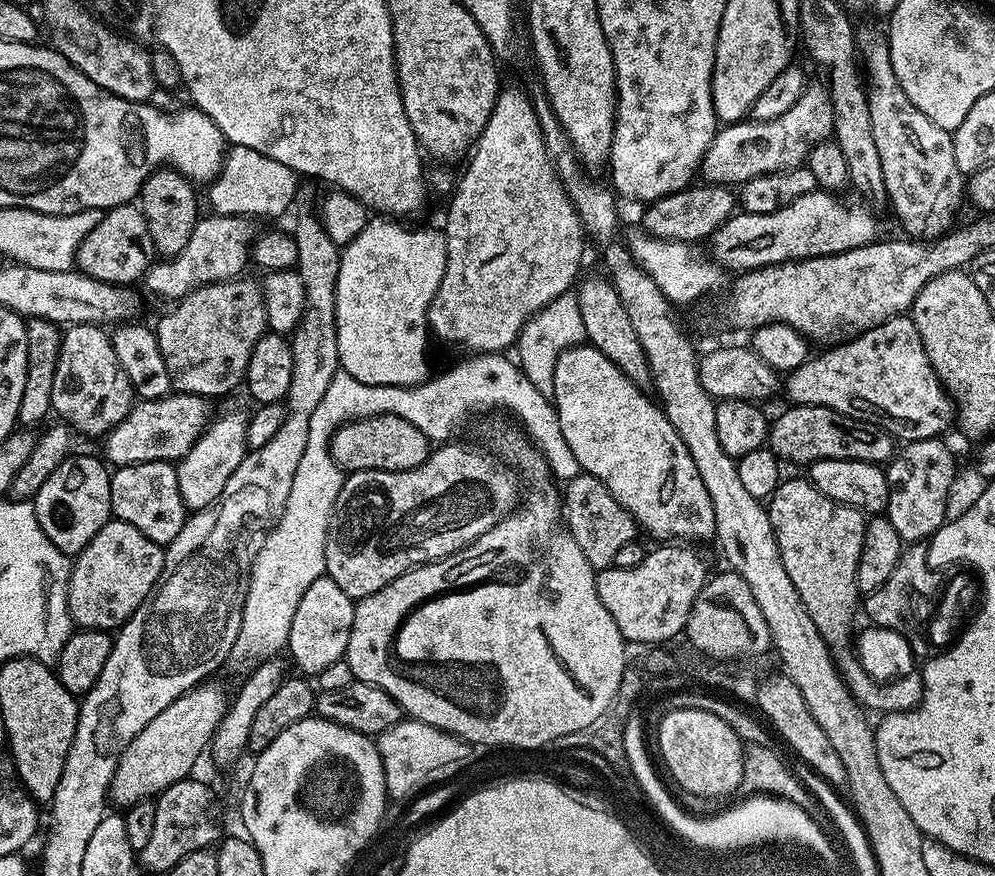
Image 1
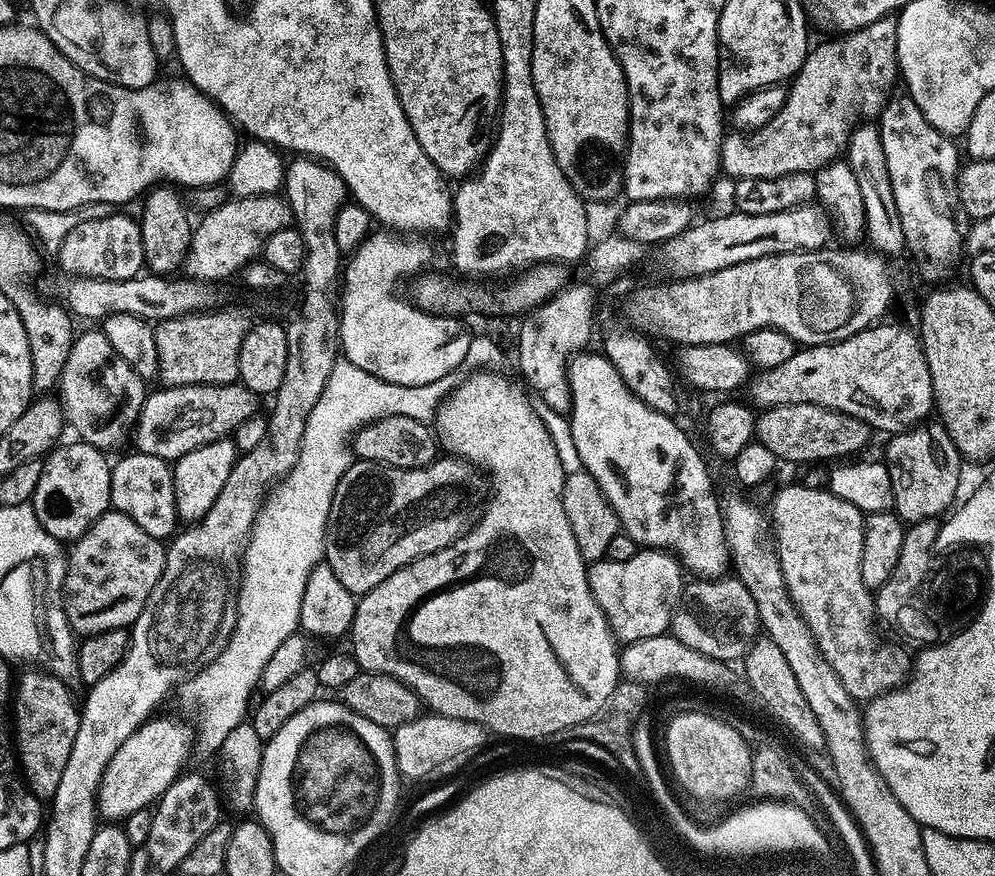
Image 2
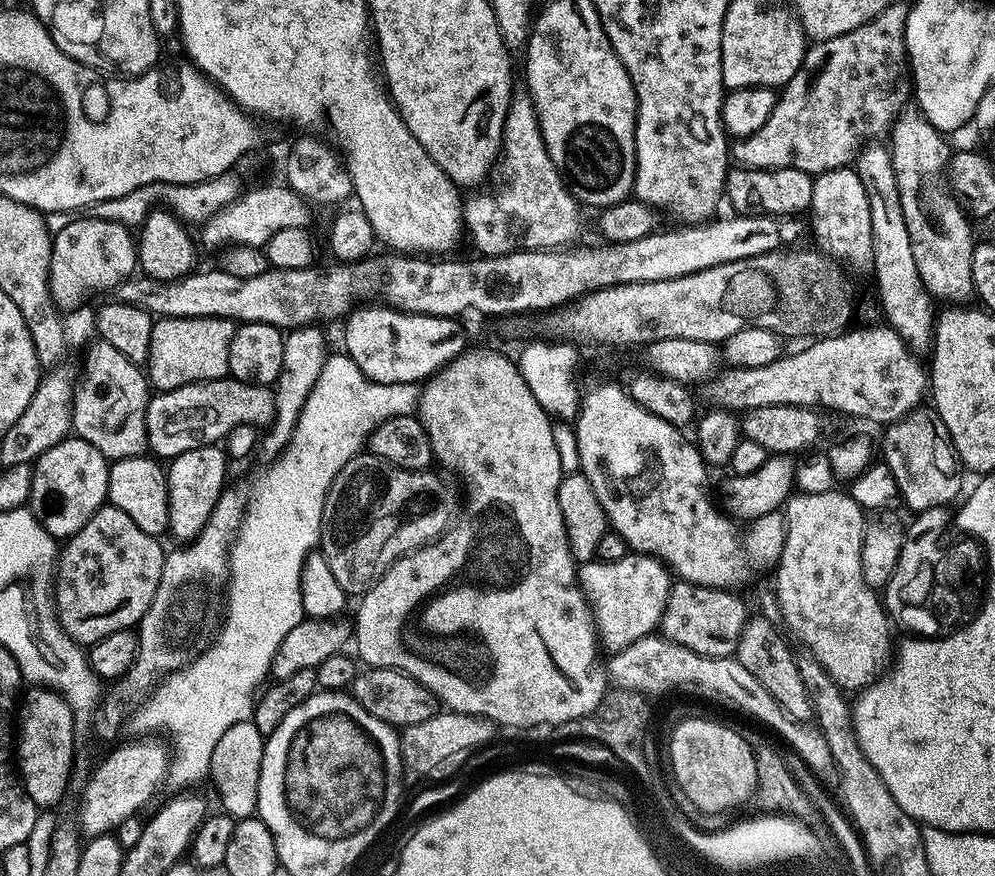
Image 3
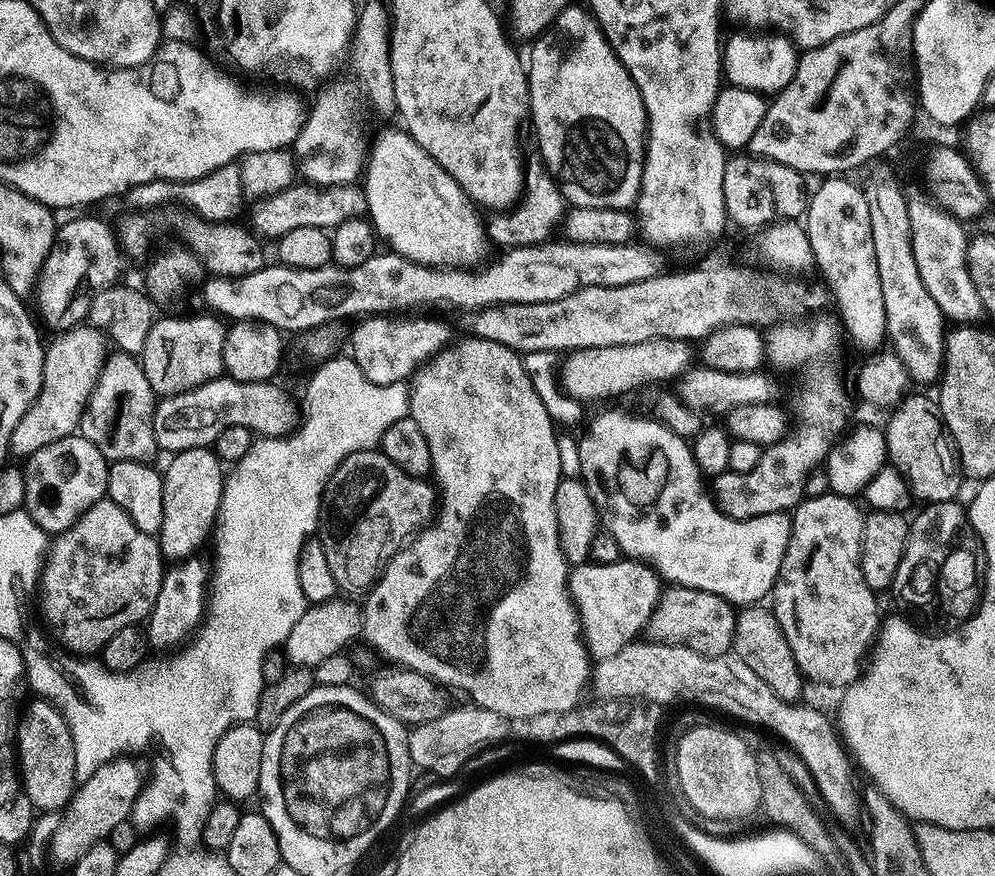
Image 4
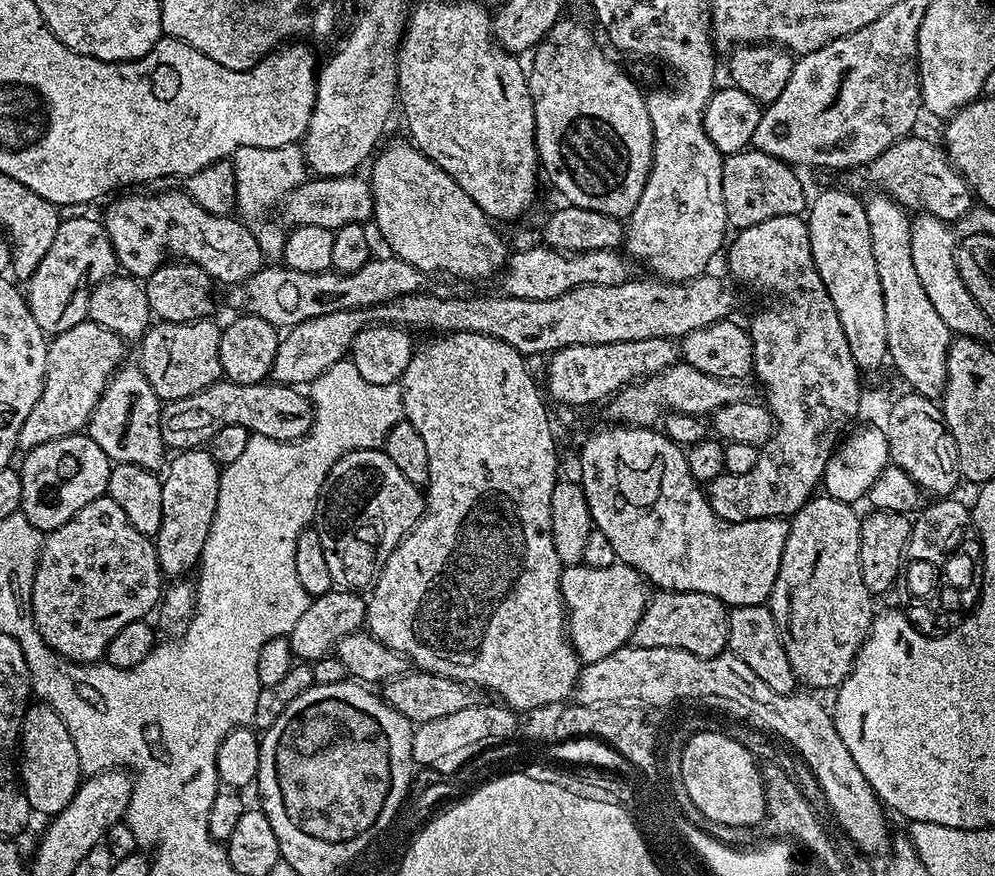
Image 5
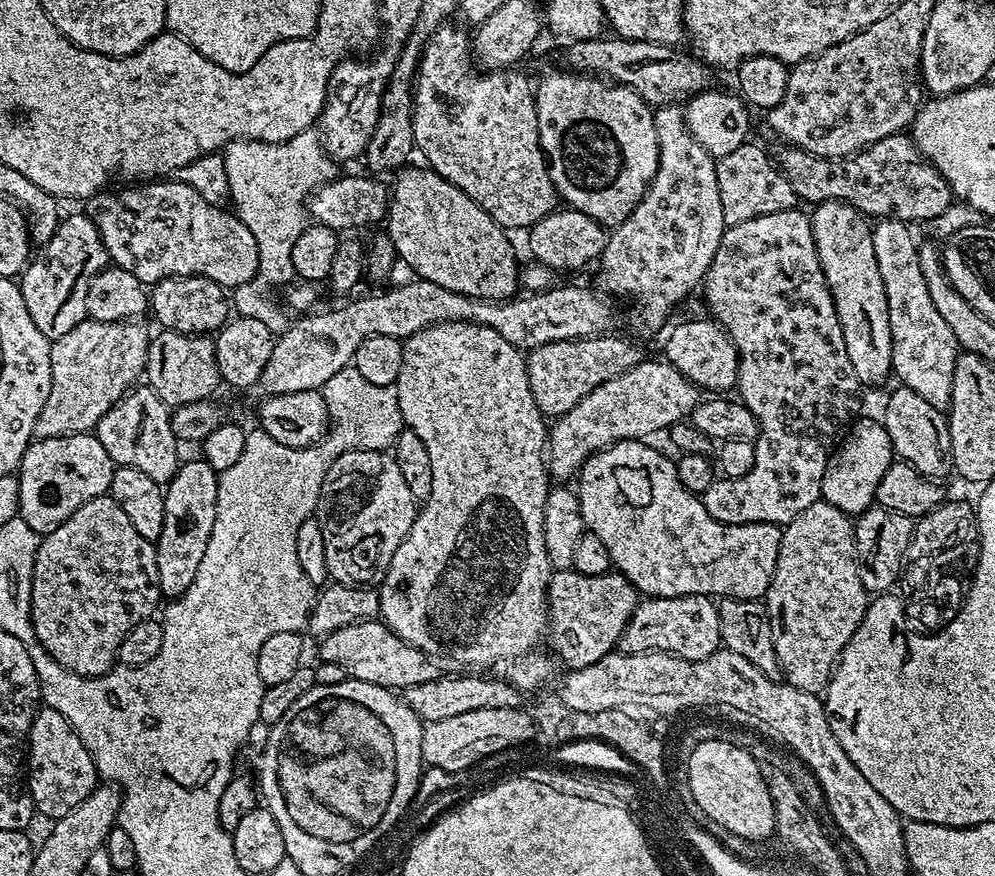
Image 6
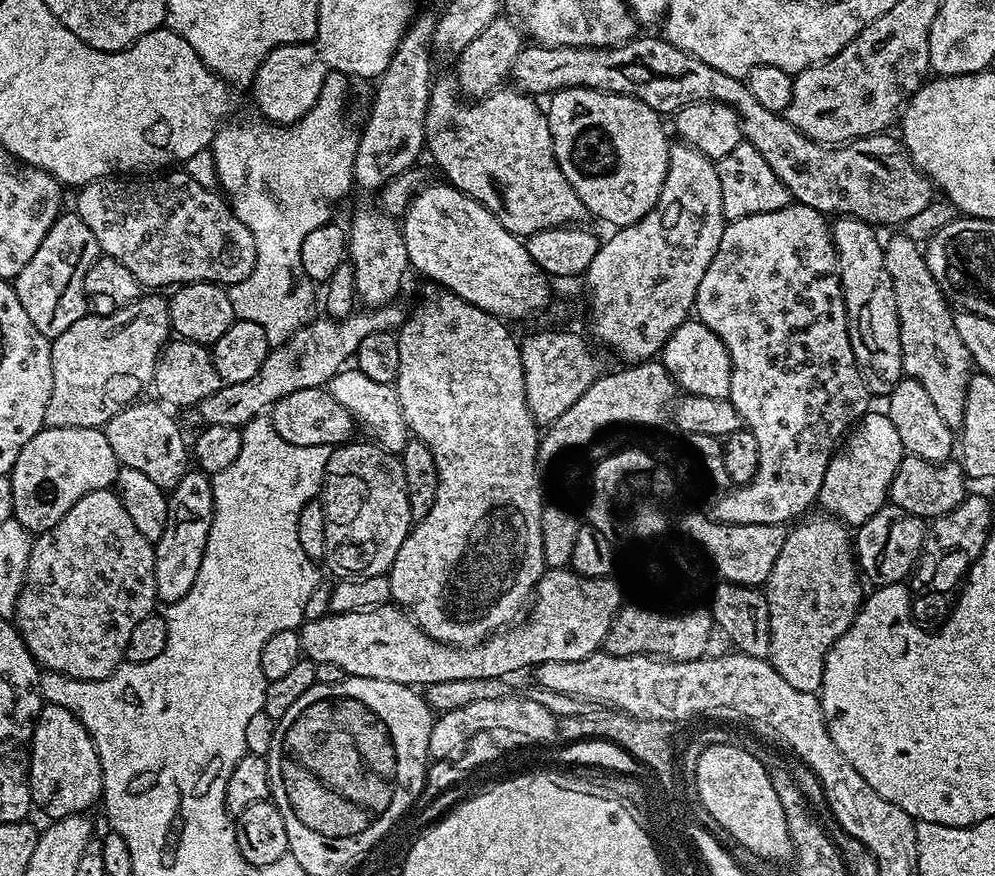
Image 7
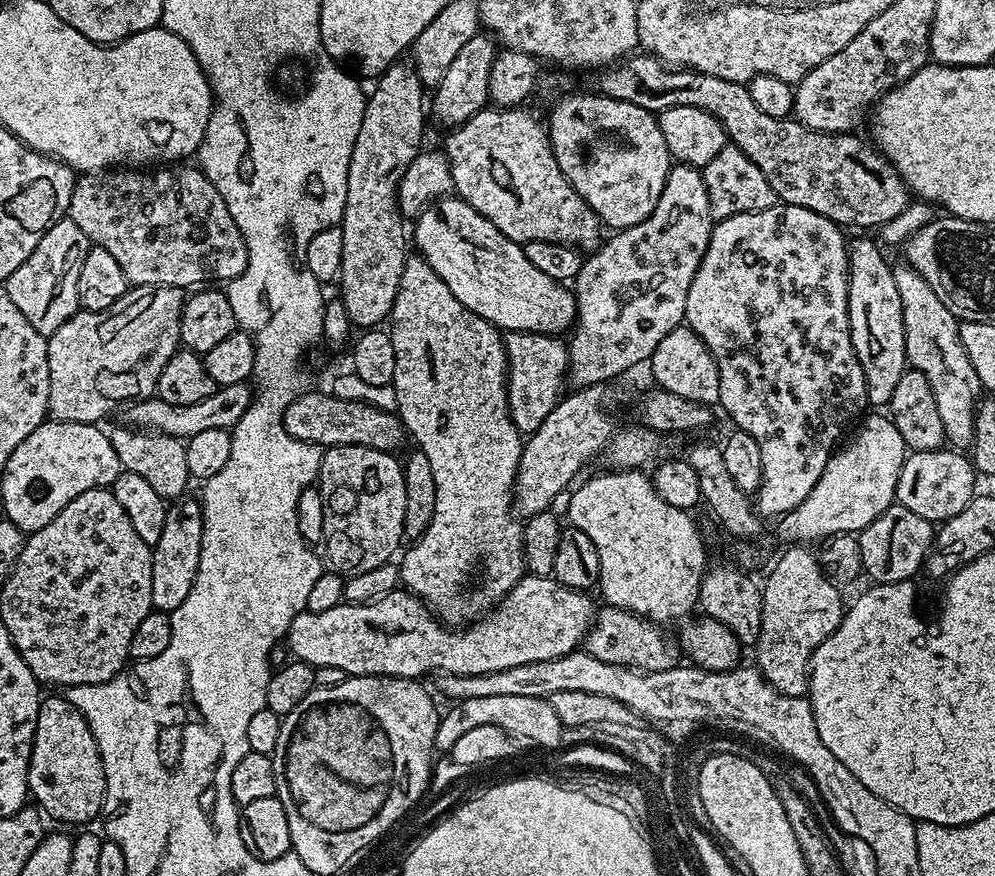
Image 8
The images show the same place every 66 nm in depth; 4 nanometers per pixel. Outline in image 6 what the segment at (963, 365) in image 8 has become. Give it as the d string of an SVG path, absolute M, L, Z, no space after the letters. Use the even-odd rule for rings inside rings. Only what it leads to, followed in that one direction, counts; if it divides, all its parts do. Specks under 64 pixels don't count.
M884 218L872 229L874 258L878 258L882 286L886 286L894 376L903 387L914 390L918 398L926 398L930 406L944 410L952 403L954 366L962 349L956 343L954 330L946 326L942 314L934 307L930 290L926 290L926 278L922 278L922 266L918 262L918 240L908 228L911 227L905 221Z

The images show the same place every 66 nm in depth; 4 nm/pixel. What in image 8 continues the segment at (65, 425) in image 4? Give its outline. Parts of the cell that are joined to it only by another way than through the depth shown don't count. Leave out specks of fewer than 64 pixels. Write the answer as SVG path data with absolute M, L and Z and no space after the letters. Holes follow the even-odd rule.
M158 286L156 300L152 304L162 304L154 312L154 318L144 318L143 321L134 321L134 324L126 326L118 336L118 346L104 346L102 352L88 350L88 356L84 362L80 362L80 344L92 344L84 336L88 336L88 324L86 324L86 311L77 311L66 323L58 326L48 341L48 365L50 366L50 398L48 410L53 420L65 420L66 422L82 422L83 424L96 424L103 421L106 416L105 409L98 412L90 412L94 406L90 404L90 396L93 388L100 388L100 397L105 401L124 400L123 402L135 402L141 398L148 398L156 391L156 382L162 370L166 370L166 362L170 362L173 353L178 350L180 344L180 315L184 312L186 296L179 288ZM84 330L84 336L80 334ZM141 356L150 358L148 370L142 372L128 372L135 363L140 362ZM94 358L94 362L92 362ZM92 370L102 370L94 372Z

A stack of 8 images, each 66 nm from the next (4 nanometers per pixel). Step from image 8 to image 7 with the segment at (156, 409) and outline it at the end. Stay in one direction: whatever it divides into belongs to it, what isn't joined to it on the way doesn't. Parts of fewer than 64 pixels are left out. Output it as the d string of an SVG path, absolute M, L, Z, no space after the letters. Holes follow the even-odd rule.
M393 302L384 304L381 308L353 311L351 316L337 321L319 318L320 320L301 323L289 340L275 345L269 351L266 362L262 362L262 370L258 370L254 378L221 386L217 392L210 394L210 398L202 398L202 402L195 404L194 413L196 412L201 425L240 428L249 424L257 416L265 415L277 400L286 398L286 394L294 394L294 390L331 385L336 375L355 357L358 346L362 346L364 339L379 332L395 333L404 325L405 315L406 308L400 302Z

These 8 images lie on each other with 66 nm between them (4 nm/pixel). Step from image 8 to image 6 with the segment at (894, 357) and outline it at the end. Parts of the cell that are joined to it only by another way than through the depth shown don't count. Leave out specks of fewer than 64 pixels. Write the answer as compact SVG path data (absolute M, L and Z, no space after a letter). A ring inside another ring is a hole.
M837 200L815 205L810 219L814 246L818 250L828 289L834 298L838 322L842 326L842 338L846 338L850 366L854 366L854 374L858 374L861 385L880 384L887 376L893 375L894 357L886 286L882 286L878 258L874 258L873 225L869 217L862 215L857 208Z

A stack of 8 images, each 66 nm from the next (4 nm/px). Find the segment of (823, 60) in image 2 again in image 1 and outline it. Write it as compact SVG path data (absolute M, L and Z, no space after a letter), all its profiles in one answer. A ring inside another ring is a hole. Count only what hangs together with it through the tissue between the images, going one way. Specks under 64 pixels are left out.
M823 83L822 85L816 84L813 88L805 87L801 91L799 98L794 102L794 106L790 106L786 110L786 114L782 114L778 118L763 122L732 122L721 127L704 156L702 176L704 172L705 178L708 179L705 181L709 185L720 186L728 182L724 180L743 182L762 174L785 172L791 168L799 168L807 161L813 148L825 143L832 135L833 114L832 103L829 100L829 89Z

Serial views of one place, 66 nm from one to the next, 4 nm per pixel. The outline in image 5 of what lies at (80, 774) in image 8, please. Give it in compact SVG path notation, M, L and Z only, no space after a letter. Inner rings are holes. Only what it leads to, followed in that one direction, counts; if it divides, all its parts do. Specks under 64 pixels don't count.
M39 702L31 705L28 710L32 713L32 716L25 712L21 724L20 747L23 750L20 761L21 785L24 793L27 794L29 809L33 813L38 812L46 815L46 818L51 818L60 813L73 800L74 794L82 783L78 752L74 747L74 740L70 737L66 724L62 722L61 716L59 714L52 716L55 710Z

